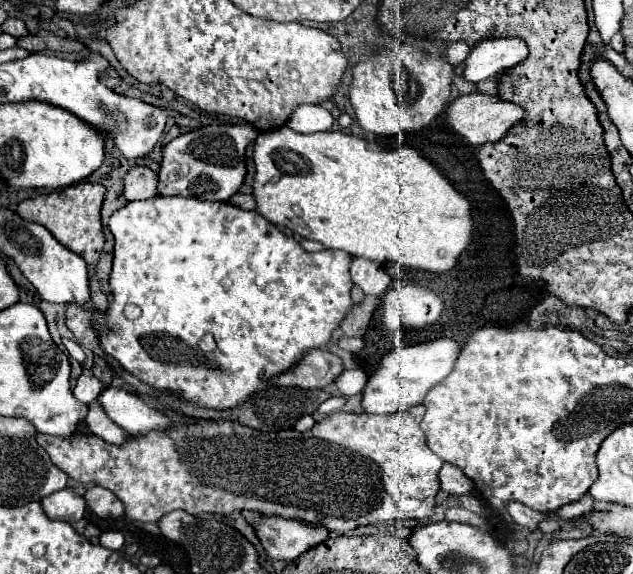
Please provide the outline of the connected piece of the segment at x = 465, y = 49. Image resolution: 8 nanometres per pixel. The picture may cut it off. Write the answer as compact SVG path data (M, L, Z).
M450 43L448 47L446 47L446 51L444 51L444 55L446 55L446 59L450 61L450 65L460 65L466 57L468 57L468 53L472 51L472 45L466 45L466 43Z

